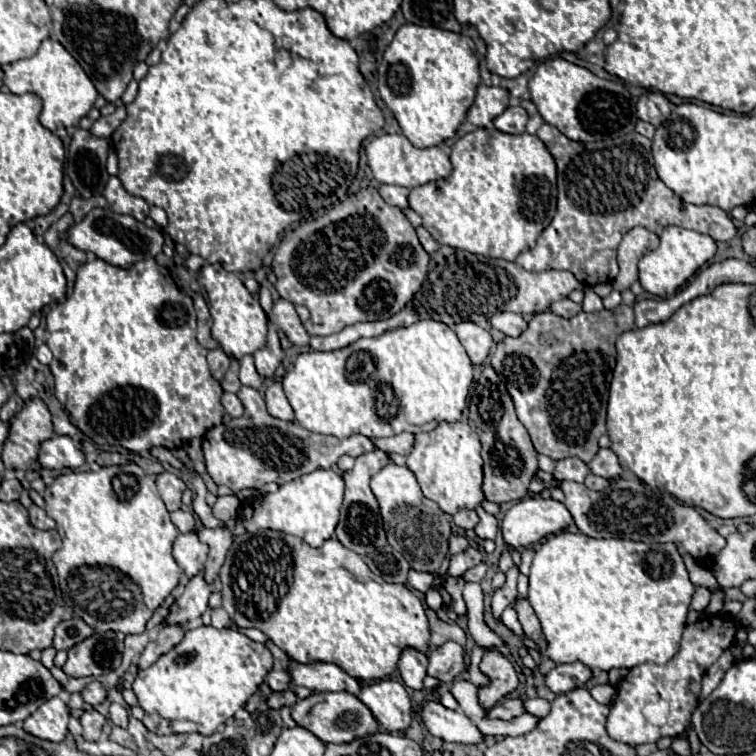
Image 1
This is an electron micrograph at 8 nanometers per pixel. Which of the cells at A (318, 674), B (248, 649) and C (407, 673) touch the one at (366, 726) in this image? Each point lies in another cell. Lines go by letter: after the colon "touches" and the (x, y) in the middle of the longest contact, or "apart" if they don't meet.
A: touches (336, 691)
B: apart
C: apart

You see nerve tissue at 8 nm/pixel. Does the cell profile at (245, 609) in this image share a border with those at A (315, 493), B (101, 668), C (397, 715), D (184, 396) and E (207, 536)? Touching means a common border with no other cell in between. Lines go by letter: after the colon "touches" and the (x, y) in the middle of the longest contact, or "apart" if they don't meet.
A: touches (292, 534)
B: apart
C: touches (376, 681)
D: apart
E: touches (224, 558)

